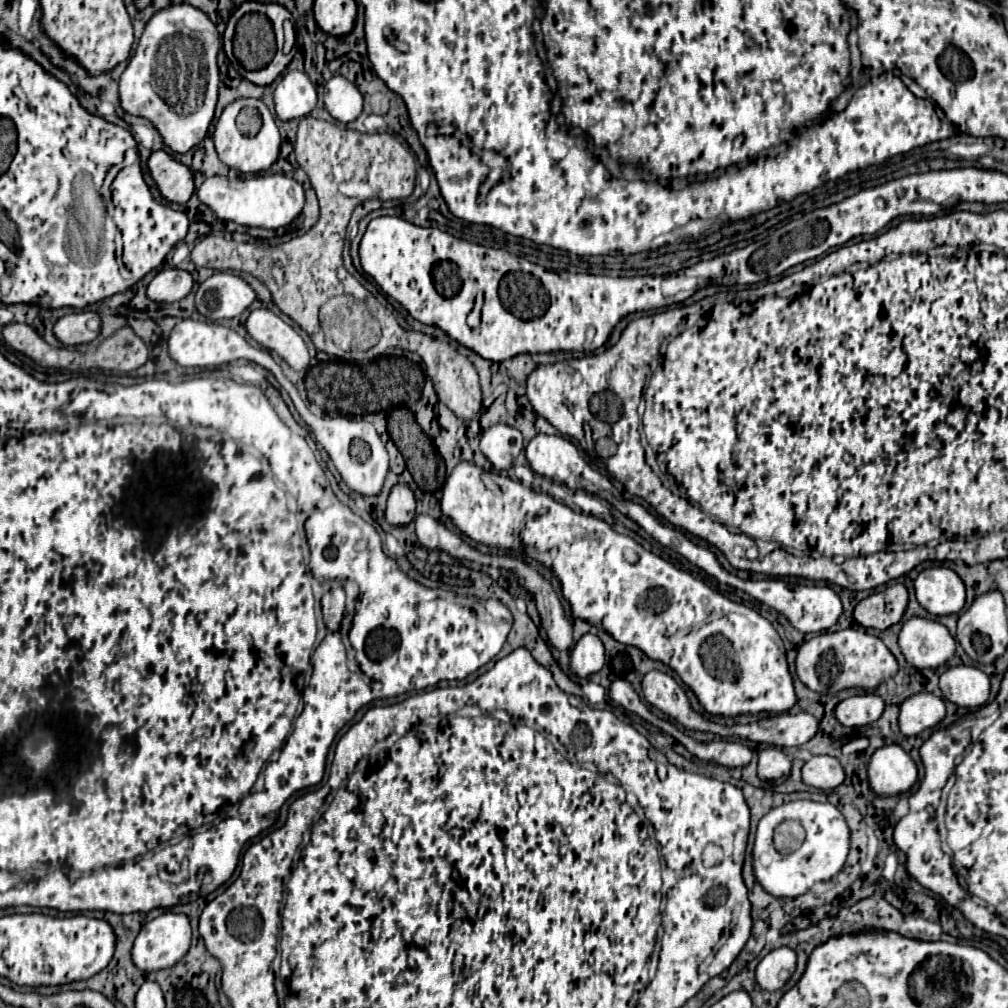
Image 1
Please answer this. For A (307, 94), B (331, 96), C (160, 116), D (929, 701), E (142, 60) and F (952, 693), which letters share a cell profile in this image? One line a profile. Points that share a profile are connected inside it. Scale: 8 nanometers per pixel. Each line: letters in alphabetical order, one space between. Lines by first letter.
A
B
C E
D
F

